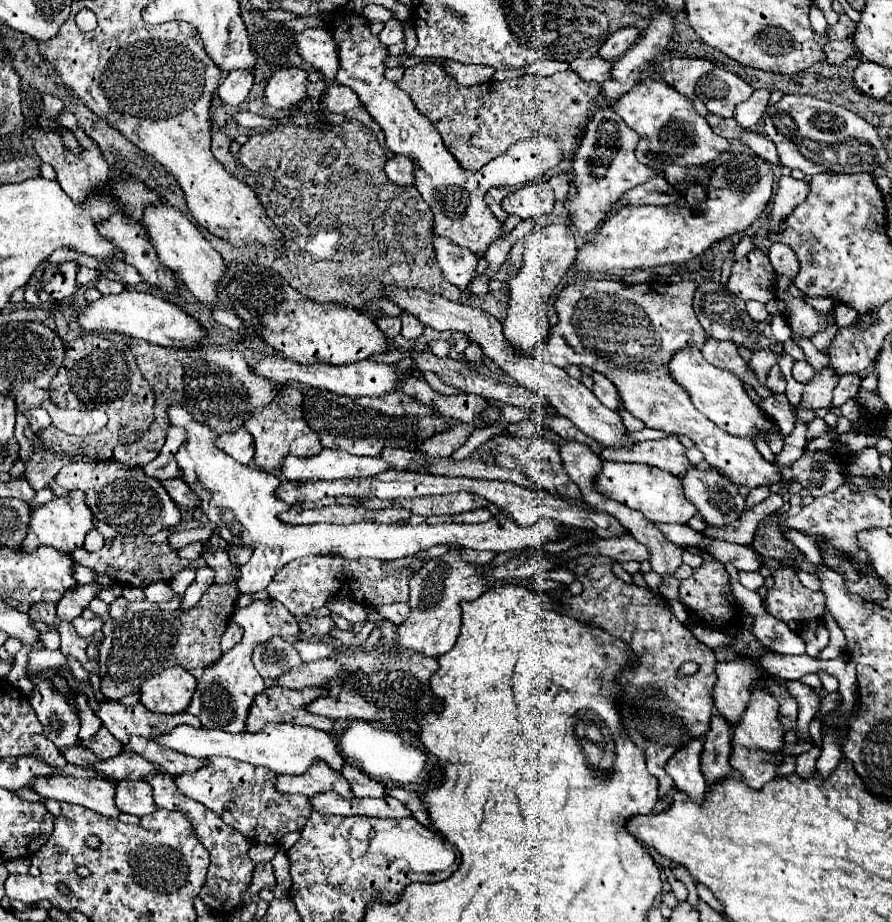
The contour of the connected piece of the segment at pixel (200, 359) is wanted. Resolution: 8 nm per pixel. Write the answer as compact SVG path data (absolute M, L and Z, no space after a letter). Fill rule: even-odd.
M125 339L125 343L133 351L143 377L155 393L155 421L151 421L149 433L141 435L135 443L119 443L113 449L113 457L129 467L141 467L159 455L169 427L165 409L171 403L183 405L197 421L207 423L217 433L227 433L241 427L251 415L251 409L267 405L277 393L277 385L273 381L253 375L243 353L237 349L217 345L197 349L165 349L141 339Z

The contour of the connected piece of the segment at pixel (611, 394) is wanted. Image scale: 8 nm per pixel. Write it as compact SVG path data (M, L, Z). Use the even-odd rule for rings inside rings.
M595 373L595 375L593 375L593 381L595 381L593 393L601 399L601 403L603 403L605 407L613 409L613 411L619 411L621 399L619 399L619 393L617 393L615 385L613 385L605 375L601 375L601 373Z

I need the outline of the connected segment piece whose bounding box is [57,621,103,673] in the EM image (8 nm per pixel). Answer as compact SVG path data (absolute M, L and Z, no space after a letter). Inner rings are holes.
M61 621L59 627L57 627L57 631L59 631L59 635L61 635L61 647L59 647L61 653L75 657L75 659L85 667L85 671L89 671L89 673L99 673L99 663L87 659L85 647L87 647L87 643L89 643L91 639L95 639L95 641L101 643L103 633L97 631L93 637L87 637L87 639L77 637L77 633L75 633L75 629L73 629L73 625L71 625L69 621Z

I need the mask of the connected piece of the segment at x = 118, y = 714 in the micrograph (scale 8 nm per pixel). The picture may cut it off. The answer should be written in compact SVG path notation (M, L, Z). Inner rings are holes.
M59 669L59 675L69 683L69 687L71 687L73 691L85 693L85 697L87 697L87 701L89 701L89 707L95 711L95 715L101 719L101 723L109 729L109 733L113 733L123 745L127 743L129 735L141 735L141 737L145 737L145 739L151 739L151 735L167 733L167 731L171 731L173 727L177 727L177 725L181 725L181 723L189 723L189 725L195 725L195 727L201 725L197 717L193 717L193 715L189 715L189 713L185 713L185 711L183 711L183 713L175 713L175 715L163 715L163 713L151 713L151 711L149 711L145 705L141 705L141 703L137 703L137 705L125 705L125 703L113 701L113 699L111 699L111 701L109 701L109 699L99 701L99 699L95 697L93 687L91 687L89 681L85 681L85 689L83 689L83 683L77 681L71 673Z

